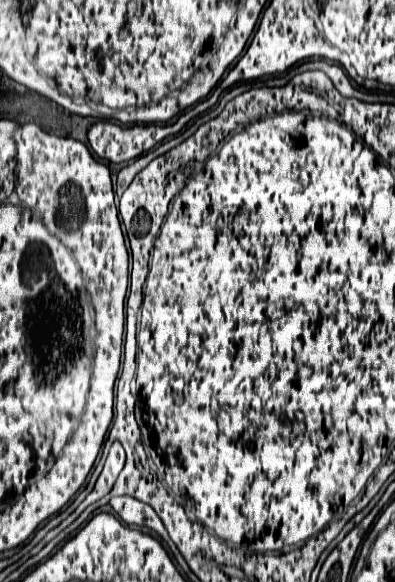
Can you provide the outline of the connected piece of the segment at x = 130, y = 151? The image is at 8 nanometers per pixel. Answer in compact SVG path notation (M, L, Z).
M186 114L174 124L166 126L132 126L122 128L108 120L98 120L88 130L88 142L90 148L110 162L128 162L138 158L140 154L152 150L158 142L162 142L166 136L178 134L184 128Z

